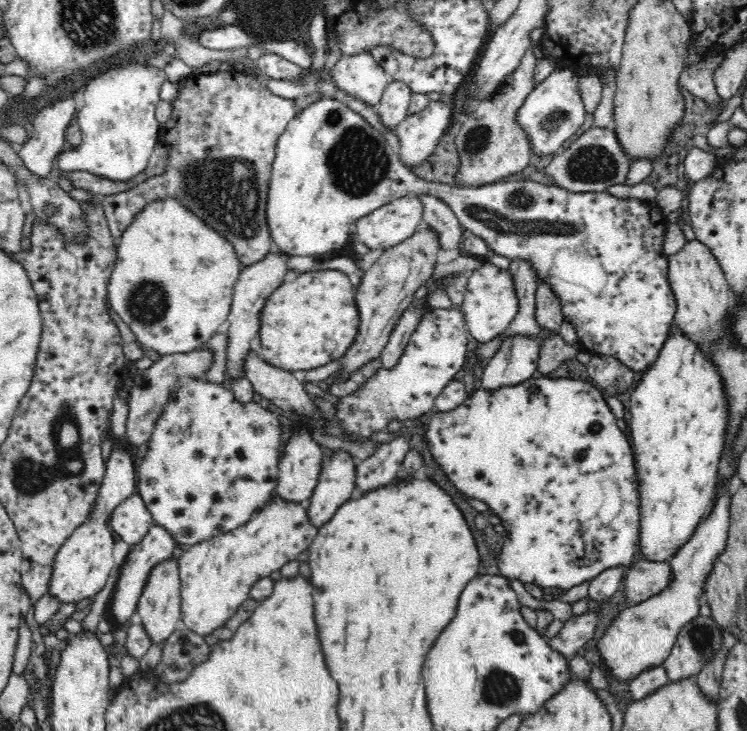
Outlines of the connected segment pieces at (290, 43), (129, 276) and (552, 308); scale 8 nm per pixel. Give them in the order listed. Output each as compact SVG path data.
M285 40L284 42L265 42L257 45L250 45L248 55L252 60L260 59L263 54L278 54L285 60L300 66L306 70L310 70L312 66L315 50L310 41L301 40Z
M154 200L140 210L117 239L116 252L117 260L108 280L108 299L114 312L142 346L148 346L161 355L190 352L210 340L226 322L234 284L243 266L233 244L208 228L200 218L192 216L179 200Z
M539 282L535 299L535 315L538 325L544 330L558 331L564 317L556 293L551 290L549 284Z

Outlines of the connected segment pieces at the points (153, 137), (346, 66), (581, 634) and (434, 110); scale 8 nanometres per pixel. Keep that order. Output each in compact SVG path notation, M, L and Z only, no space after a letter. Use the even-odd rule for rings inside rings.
M124 62L119 68L107 70L88 82L79 94L80 104L76 124L82 133L81 143L58 154L59 170L74 172L85 170L110 180L128 182L138 176L149 163L152 151L159 140L160 124L156 120L156 105L160 102L160 86L167 81L165 71Z
M353 54L337 61L332 69L334 85L360 102L377 106L388 84L393 81L372 54Z
M587 611L582 615L572 615L564 622L564 626L559 633L548 639L548 645L558 650L565 660L570 660L576 656L581 646L594 636L594 631L600 617L594 611Z
M429 101L425 110L408 116L394 131L396 134L395 145L398 149L400 160L406 166L420 166L438 146L442 135L451 126L455 112L452 110L454 104L443 103L442 101Z

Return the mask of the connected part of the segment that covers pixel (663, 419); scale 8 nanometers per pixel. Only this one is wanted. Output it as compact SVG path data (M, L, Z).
M682 332L669 335L656 360L646 369L630 394L630 437L639 480L640 553L646 561L670 561L688 543L707 512L718 482L719 462L725 445L729 417L723 380L715 361L705 356Z

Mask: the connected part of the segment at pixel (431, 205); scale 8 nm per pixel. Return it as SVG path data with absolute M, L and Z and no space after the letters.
M420 195L423 204L423 220L438 237L444 250L460 250L462 226L455 212L442 199L433 195Z

